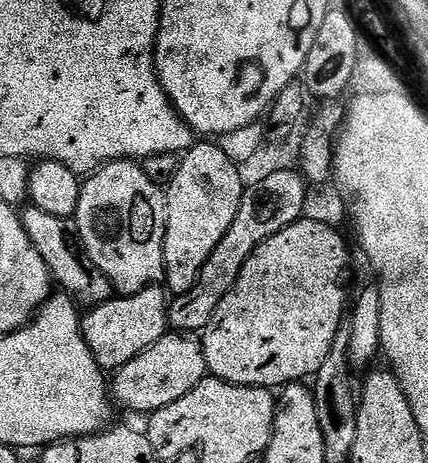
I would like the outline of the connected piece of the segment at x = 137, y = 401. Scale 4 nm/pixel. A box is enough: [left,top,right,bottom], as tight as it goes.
[111,332,206,416]

